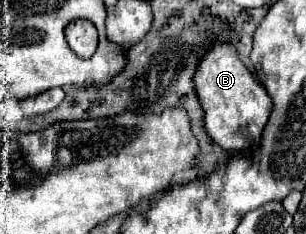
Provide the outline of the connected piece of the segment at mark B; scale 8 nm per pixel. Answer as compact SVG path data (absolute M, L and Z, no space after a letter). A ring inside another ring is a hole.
M211 39L193 79L199 105L205 115L205 131L209 137L229 153L251 151L259 145L263 125L271 113L271 97L253 73L243 65L235 47L223 39ZM239 105L239 107L237 107Z

